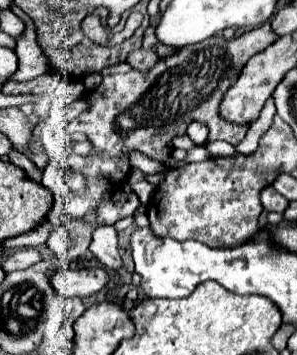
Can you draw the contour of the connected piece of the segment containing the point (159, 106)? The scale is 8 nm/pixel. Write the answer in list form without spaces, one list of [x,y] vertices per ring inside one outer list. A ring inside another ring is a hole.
[[[265,22],[263,26],[249,30],[239,38],[225,40],[223,36],[213,36],[205,42],[185,46],[179,50],[179,54],[161,58],[157,66],[145,76],[135,70],[127,74],[103,76],[99,88],[85,94],[85,98],[99,100],[89,100],[89,108],[77,118],[79,132],[89,136],[97,154],[91,158],[67,156],[67,160],[61,162],[63,170],[65,166],[75,168],[83,172],[89,182],[89,196],[71,198],[71,214],[85,214],[89,208],[93,208],[93,204],[101,204],[105,192],[113,192],[115,188],[119,190],[127,182],[131,168],[127,160],[129,150],[139,150],[153,160],[169,162],[171,150],[167,150],[167,146],[171,146],[175,136],[183,136],[193,120],[199,120],[209,128],[209,140],[227,140],[229,144],[237,146],[245,138],[249,126],[237,126],[233,122],[221,120],[221,98],[225,96],[225,90],[237,82],[247,60],[265,50],[277,38],[279,36],[273,32],[271,24]]]

